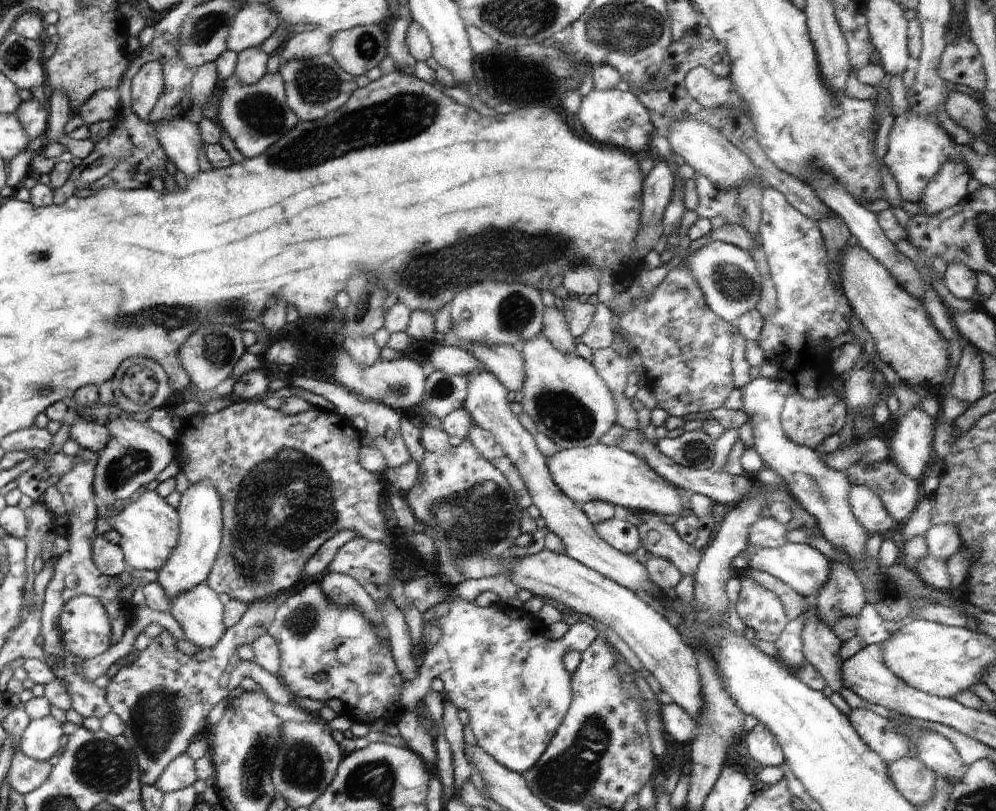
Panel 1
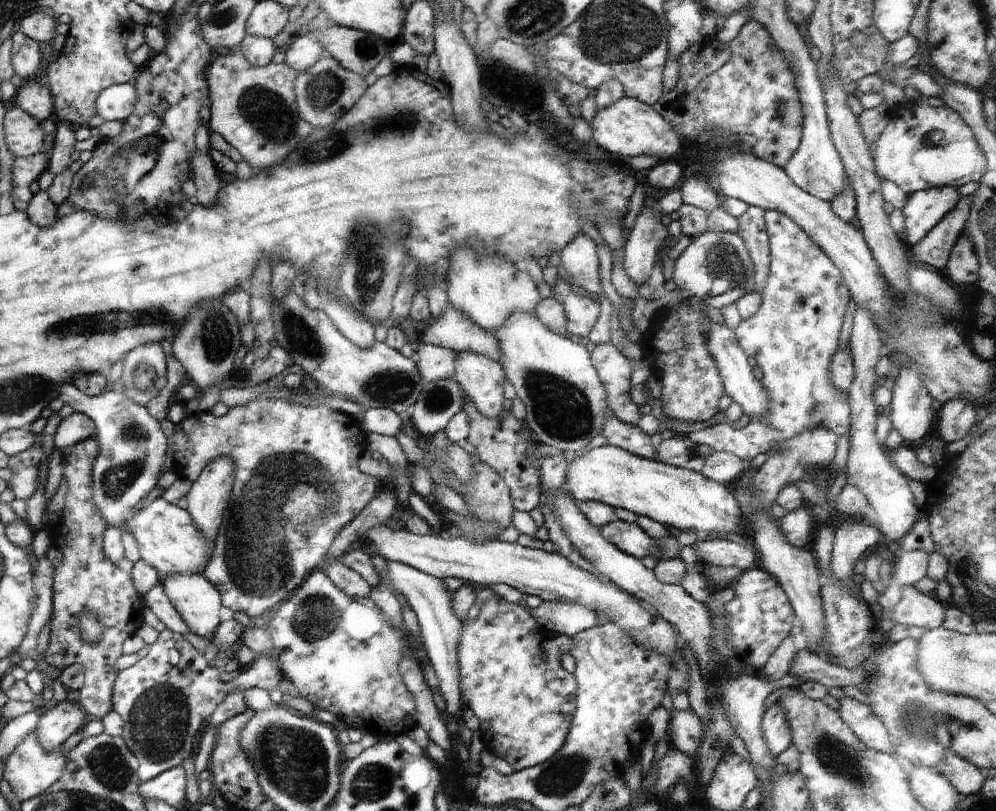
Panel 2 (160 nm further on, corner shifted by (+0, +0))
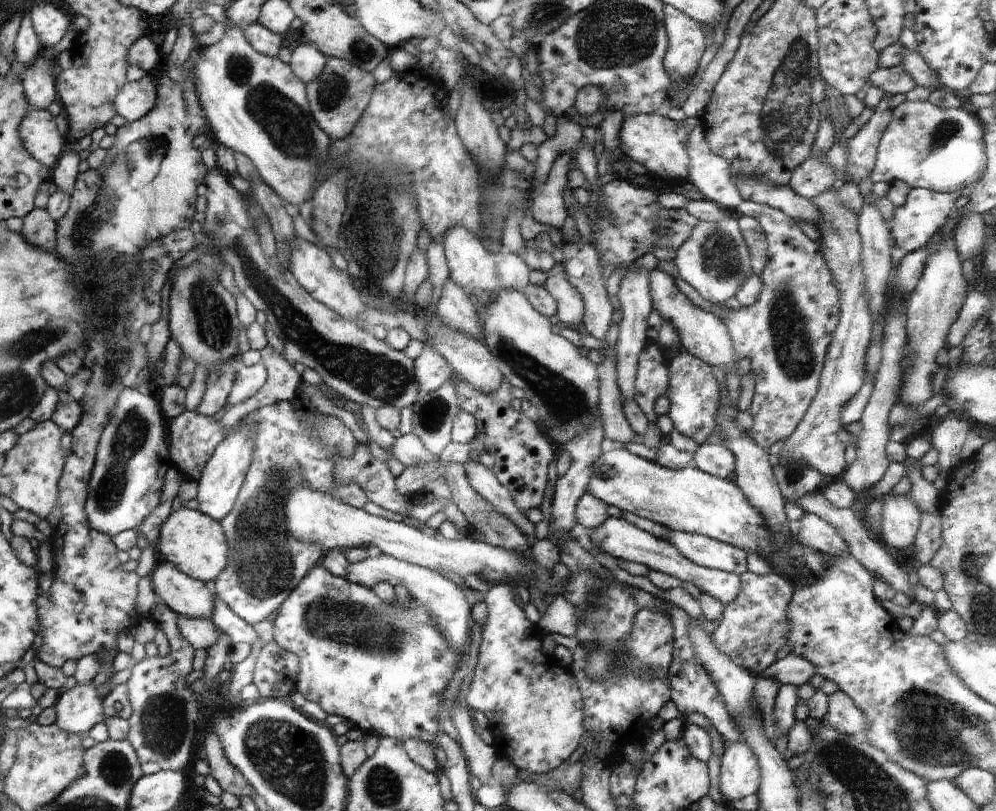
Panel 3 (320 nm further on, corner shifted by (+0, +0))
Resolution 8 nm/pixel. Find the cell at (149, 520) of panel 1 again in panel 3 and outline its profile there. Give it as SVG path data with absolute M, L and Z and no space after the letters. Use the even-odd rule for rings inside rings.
M186 507L172 510L162 525L158 540L156 551L162 554L162 558L173 563L185 575L190 575L209 586L228 565L229 547L224 527L217 519L210 518L210 515L200 510Z

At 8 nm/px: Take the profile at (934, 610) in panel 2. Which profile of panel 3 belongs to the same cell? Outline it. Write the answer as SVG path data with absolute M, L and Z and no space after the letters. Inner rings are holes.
M820 491L810 492L805 494L802 498L799 498L797 502L798 506L802 507L805 513L812 513L819 516L822 520L825 520L828 524L831 524L836 532L849 544L851 554L853 557L867 570L876 572L882 579L896 592L903 592L908 595L910 590L910 584L908 582L908 576L902 569L896 564L895 560L891 557L889 552L886 552L885 545L882 541L873 539L869 530L863 525L863 522L857 517L857 514L853 511L853 508L839 509L830 504L825 496Z

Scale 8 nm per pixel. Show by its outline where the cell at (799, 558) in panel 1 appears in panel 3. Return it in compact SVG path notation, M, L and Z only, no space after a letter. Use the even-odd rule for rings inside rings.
M668 532L666 540L672 543L682 556L700 566L739 575L747 571L745 550L696 533Z

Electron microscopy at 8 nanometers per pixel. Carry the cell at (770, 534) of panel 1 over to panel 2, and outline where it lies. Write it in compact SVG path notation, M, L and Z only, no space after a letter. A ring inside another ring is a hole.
M798 508L798 510L789 511L788 514L780 518L780 528L784 538L788 540L788 544L796 546L796 548L811 548L814 545L812 534L812 516L806 508Z

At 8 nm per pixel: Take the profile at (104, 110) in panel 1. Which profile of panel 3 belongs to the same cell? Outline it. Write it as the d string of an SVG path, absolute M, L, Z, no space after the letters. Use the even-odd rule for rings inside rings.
M148 73L126 85L114 101L117 114L129 121L145 117L157 105L157 86L158 82Z

